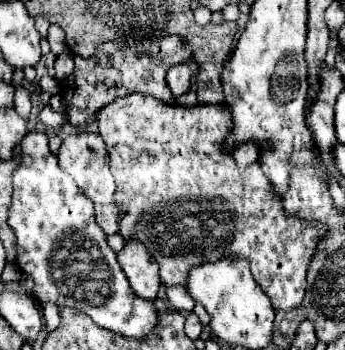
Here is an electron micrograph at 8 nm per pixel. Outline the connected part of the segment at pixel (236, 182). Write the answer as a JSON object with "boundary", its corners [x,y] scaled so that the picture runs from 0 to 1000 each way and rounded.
{"boundary":[[[383,266],[336,283],[284,323],[284,369],[336,511],[330,569],[348,603],[348,671],[365,689],[400,683],[435,711],[464,757],[475,814],[539,814],[539,786],[557,757],[678,723],[725,746],[736,797],[759,814],[794,883],[841,889],[870,877],[887,837],[887,769],[916,689],[945,654],[835,620],[817,574],[783,546],[783,523],[754,471],[736,466],[713,489],[696,489],[678,449],[643,431],[643,397],[672,369],[672,329],[655,300],[522,306],[470,294],[435,271]]]}

